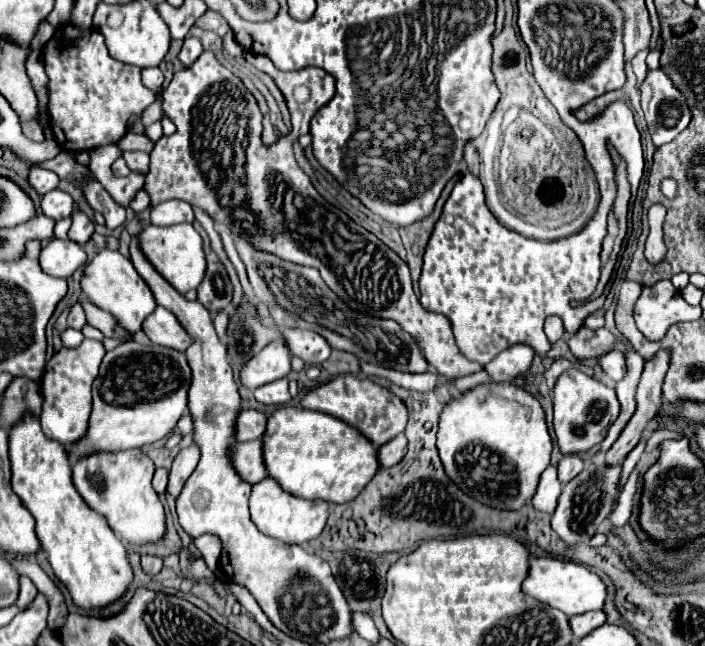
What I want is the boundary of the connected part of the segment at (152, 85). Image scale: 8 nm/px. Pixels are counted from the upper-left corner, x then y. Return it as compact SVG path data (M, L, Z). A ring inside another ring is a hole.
M144 68L142 70L142 82L152 92L158 92L160 86L162 86L162 82L164 82L164 74L160 72L160 68Z

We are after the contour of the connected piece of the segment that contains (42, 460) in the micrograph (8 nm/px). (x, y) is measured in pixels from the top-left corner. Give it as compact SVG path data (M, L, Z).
M24 412L24 416L10 426L8 448L10 448L10 464L12 464L12 490L22 498L24 506L34 516L36 536L40 540L40 546L46 552L54 574L70 590L74 604L78 604L84 610L90 610L90 608L106 606L114 602L116 598L120 598L126 592L128 584L132 582L132 568L126 558L126 546L120 542L120 538L114 536L106 518L94 512L76 492L72 484L72 464L70 464L66 446L60 442L48 440L40 430L38 416Z

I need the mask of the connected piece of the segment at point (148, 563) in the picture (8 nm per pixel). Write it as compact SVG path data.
M144 554L144 556L142 556L142 568L144 568L146 574L154 576L154 574L158 574L160 568L162 568L162 558L152 556L152 554Z

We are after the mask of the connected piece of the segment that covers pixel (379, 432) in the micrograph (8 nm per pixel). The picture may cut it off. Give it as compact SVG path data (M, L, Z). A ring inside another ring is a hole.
M340 374L334 380L310 390L300 404L308 410L318 410L344 420L346 424L358 428L376 446L382 446L390 442L394 436L398 436L400 432L404 432L408 422L406 404L394 392L372 382L370 378L356 378L352 374Z

